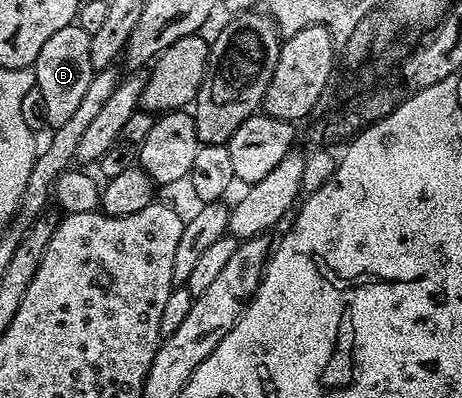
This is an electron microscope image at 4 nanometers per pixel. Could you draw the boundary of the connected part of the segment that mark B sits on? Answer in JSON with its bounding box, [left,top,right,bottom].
[31,23,95,126]

